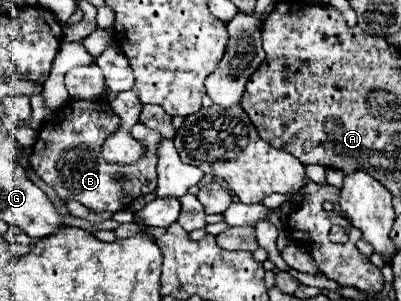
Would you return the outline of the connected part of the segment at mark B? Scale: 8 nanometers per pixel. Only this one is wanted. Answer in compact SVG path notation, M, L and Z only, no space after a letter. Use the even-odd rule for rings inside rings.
M71 101L67 109L57 115L45 119L43 127L39 129L37 143L33 145L31 153L31 167L35 173L57 191L63 201L79 201L91 211L121 211L131 205L143 193L157 191L157 143L161 135L143 123L133 127L133 137L137 141L145 141L145 157L135 161L133 165L113 165L101 157L101 141L119 129L121 119L111 109L107 101ZM125 173L129 179L125 183L117 181L115 177Z

